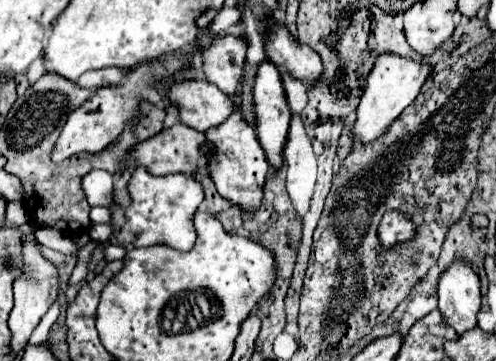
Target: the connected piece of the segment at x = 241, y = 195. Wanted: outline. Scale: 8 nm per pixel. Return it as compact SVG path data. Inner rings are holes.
M236 103L236 113L224 121L224 125L216 125L216 129L208 129L204 133L208 137L208 145L216 145L216 161L212 161L212 169L208 169L212 181L216 183L218 193L244 207L244 209L256 209L262 199L262 185L268 173L268 163L264 161L264 149L260 149L260 143L256 141L254 129L244 121L244 113L240 111L240 105Z

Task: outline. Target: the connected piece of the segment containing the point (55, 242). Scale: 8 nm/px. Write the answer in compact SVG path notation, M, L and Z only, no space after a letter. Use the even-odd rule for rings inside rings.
M36 229L36 239L40 241L40 245L56 249L60 253L76 253L76 245L72 243L72 239L68 235L64 235L60 229Z

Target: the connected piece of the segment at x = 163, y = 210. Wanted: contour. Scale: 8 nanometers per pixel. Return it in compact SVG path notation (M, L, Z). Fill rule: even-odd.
M136 169L126 189L132 203L122 207L112 199L110 205L110 225L114 231L108 241L112 245L128 247L132 243L132 247L168 245L176 251L192 249L196 243L196 227L192 225L192 215L204 201L204 187L196 179L182 173L166 175L160 179L140 179L140 169Z

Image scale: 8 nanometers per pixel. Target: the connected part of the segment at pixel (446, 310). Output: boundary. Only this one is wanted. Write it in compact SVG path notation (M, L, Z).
M456 257L438 279L438 309L444 323L464 333L476 327L476 313L480 311L480 279L472 265Z

